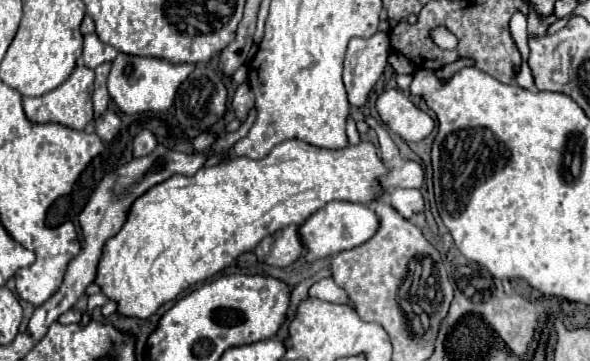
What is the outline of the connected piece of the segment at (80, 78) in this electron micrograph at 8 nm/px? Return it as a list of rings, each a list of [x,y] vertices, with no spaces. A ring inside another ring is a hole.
[[[79,65],[73,71],[73,75],[57,89],[49,91],[45,95],[39,95],[39,97],[23,97],[23,111],[25,111],[27,119],[31,123],[59,123],[59,125],[65,125],[69,129],[83,131],[85,125],[93,119],[93,101],[91,101],[93,77],[95,77],[93,69]]]

